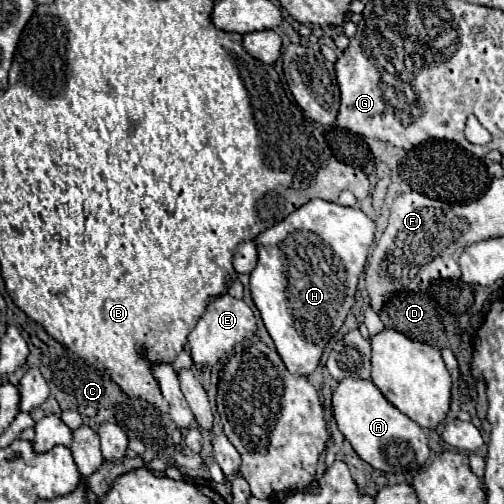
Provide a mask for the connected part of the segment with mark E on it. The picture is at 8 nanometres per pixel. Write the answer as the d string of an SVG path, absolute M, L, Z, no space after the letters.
M224 293L208 303L204 315L198 319L196 327L190 331L186 347L190 349L194 363L202 363L206 367L212 367L226 351L230 351L234 345L248 339L254 331L256 331L256 319L254 319L252 309L244 301L234 299L228 293Z

